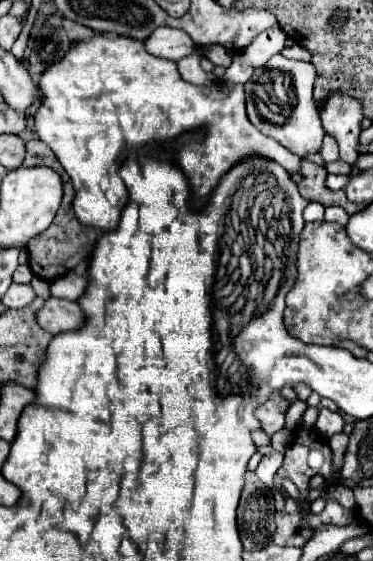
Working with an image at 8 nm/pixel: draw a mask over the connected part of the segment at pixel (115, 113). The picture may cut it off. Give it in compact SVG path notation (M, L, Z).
M94 32L90 40L78 40L70 46L70 50L62 56L62 60L50 64L38 78L36 86L44 94L36 114L36 132L38 138L44 140L52 152L56 154L62 168L68 172L76 198L74 198L74 212L86 226L98 226L100 230L112 230L118 220L120 212L128 200L128 190L122 178L116 172L116 162L124 156L130 148L140 148L152 140L174 140L178 134L204 126L208 128L204 142L186 144L180 148L176 160L180 168L188 174L194 200L204 202L212 188L216 188L220 176L236 162L248 156L268 156L280 162L286 170L300 174L302 158L290 152L288 148L280 146L276 140L260 134L246 116L246 94L244 84L224 84L222 80L210 86L196 86L182 80L176 62L152 56L142 40L132 36L116 36L108 38L104 32Z

